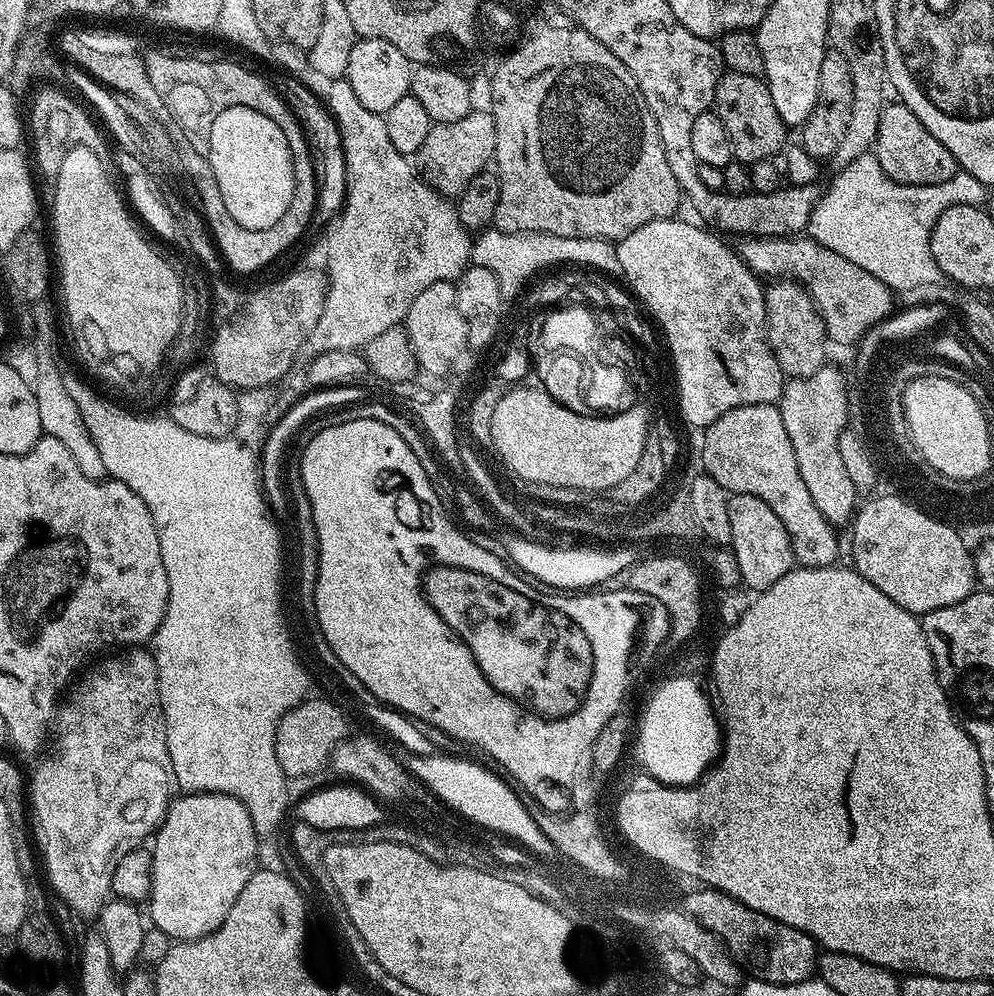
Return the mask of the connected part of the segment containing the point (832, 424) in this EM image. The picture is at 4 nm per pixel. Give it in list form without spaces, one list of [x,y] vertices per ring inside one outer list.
[[[825,366],[806,378],[789,379],[778,407],[786,434],[790,434],[790,446],[794,446],[794,458],[798,458],[798,474],[802,474],[806,490],[810,490],[814,506],[822,510],[833,526],[847,525],[857,511],[858,493],[854,482],[846,478],[846,465],[842,463],[842,454],[838,454],[840,435],[850,419],[845,373]]]

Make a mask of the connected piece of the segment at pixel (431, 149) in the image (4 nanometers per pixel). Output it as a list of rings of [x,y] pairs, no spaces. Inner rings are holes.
[[[473,110],[466,114],[466,118],[458,118],[458,122],[432,125],[418,153],[418,172],[431,186],[433,193],[456,198],[479,172],[493,163],[495,154],[496,127],[492,113]]]

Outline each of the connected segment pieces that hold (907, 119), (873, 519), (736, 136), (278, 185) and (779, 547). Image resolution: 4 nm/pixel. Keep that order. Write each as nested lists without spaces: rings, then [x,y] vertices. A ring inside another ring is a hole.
[[[899,102],[885,103],[878,122],[874,155],[878,158],[878,166],[886,170],[891,180],[910,186],[934,186],[946,182],[946,178],[954,178],[958,170],[954,154],[950,154],[950,150],[946,150],[946,146],[942,146],[942,142],[918,122],[917,116]]]
[[[873,495],[868,498],[873,500],[868,500],[865,504],[863,501],[851,521],[853,560],[851,563],[855,571],[859,572],[862,578],[866,578],[866,582],[878,586],[878,590],[882,590],[882,594],[886,594],[890,602],[898,602],[902,610],[917,614],[938,610],[942,606],[954,606],[954,602],[962,602],[962,598],[977,591],[973,553],[970,548],[968,552],[963,538],[955,532],[957,529],[924,513],[911,499],[903,500],[903,495],[886,495],[890,496]]]
[[[725,71],[716,87],[714,110],[718,118],[722,118],[726,134],[730,134],[733,161],[751,166],[760,160],[775,157],[775,152],[779,153],[785,147],[786,125],[782,118],[778,118],[774,98],[770,98],[767,83],[761,77]]]
[[[234,106],[230,110],[222,110],[218,118],[214,118],[214,126],[210,129],[210,142],[206,146],[206,158],[214,170],[214,178],[218,178],[218,190],[222,190],[222,202],[226,210],[230,210],[230,218],[238,222],[238,226],[246,226],[246,230],[264,230],[272,227],[286,214],[294,194],[294,170],[291,168],[290,147],[286,138],[255,106]]]
[[[731,493],[728,513],[732,535],[730,547],[737,556],[739,579],[745,589],[756,594],[765,592],[794,567],[790,534],[786,526],[782,526],[782,518],[778,518],[778,514],[774,514],[774,510],[770,510],[762,498],[754,498],[754,494]]]

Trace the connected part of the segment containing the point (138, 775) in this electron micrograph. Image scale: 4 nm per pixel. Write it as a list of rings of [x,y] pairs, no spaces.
[[[132,646],[121,656],[112,656],[105,664],[97,666],[93,672],[83,673],[84,681],[73,687],[67,693],[68,705],[63,705],[58,716],[58,728],[60,724],[60,737],[56,740],[56,753],[48,756],[36,769],[30,772],[30,820],[36,823],[36,836],[34,832],[34,844],[40,847],[40,856],[44,859],[44,868],[48,871],[48,880],[52,888],[77,912],[80,916],[99,917],[100,911],[108,903],[112,896],[112,879],[114,878],[114,866],[117,857],[129,851],[130,846],[139,845],[147,841],[159,828],[161,820],[168,812],[168,805],[174,796],[174,777],[172,775],[172,763],[170,762],[170,750],[166,746],[166,726],[164,725],[164,711],[160,705],[160,687],[156,681],[156,660],[151,651],[144,646]]]

